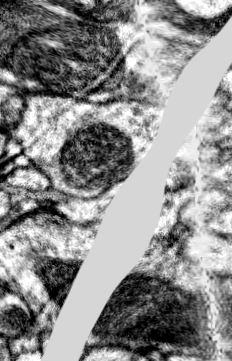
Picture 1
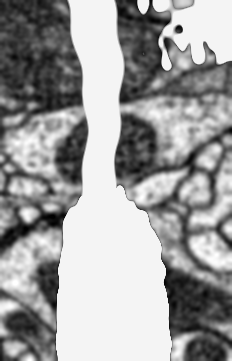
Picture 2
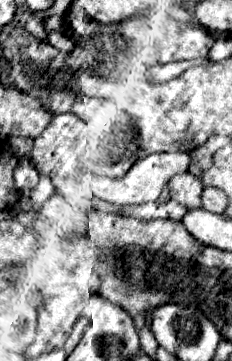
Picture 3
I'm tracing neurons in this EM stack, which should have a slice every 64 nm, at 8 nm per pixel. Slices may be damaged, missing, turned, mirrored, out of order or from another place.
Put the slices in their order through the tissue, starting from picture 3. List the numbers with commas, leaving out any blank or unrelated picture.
3, 1, 2

